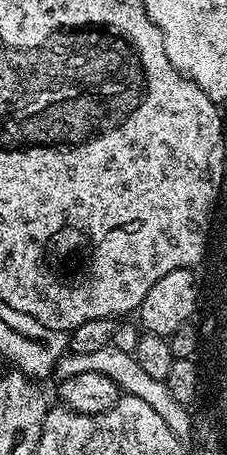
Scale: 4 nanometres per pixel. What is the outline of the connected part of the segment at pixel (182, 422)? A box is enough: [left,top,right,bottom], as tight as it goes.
[54,344,194,439]

